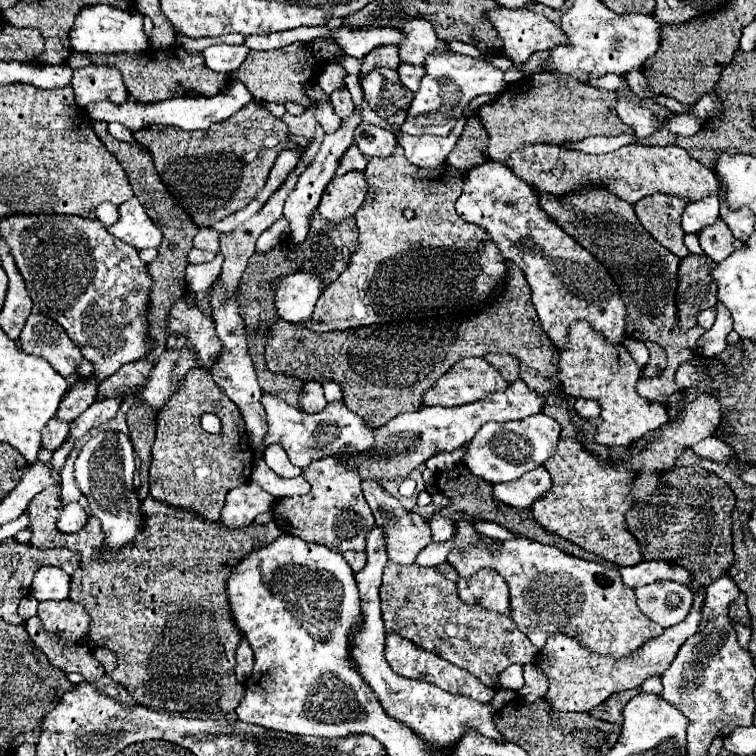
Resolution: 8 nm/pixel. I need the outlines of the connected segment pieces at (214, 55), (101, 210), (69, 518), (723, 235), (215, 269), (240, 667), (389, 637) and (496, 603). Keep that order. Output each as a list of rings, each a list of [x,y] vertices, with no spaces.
[[[218,44],[218,46],[208,46],[204,52],[206,58],[206,66],[212,68],[214,72],[222,72],[222,74],[230,74],[232,70],[236,70],[248,54],[246,46],[230,46],[230,44]]]
[[[104,202],[104,204],[100,204],[100,206],[96,208],[96,218],[98,218],[104,226],[108,226],[108,224],[116,222],[116,212],[118,212],[118,206],[116,206],[116,204]]]
[[[76,502],[74,504],[66,504],[62,508],[62,514],[60,514],[58,522],[56,522],[56,528],[60,532],[64,532],[64,534],[78,532],[86,524],[86,520],[88,520],[88,514],[80,504],[76,504]]]
[[[718,220],[712,228],[704,228],[704,232],[700,234],[700,246],[704,254],[714,262],[722,262],[724,258],[728,258],[738,248],[738,244],[740,242],[732,236],[724,220]]]
[[[218,252],[216,258],[212,262],[208,262],[208,264],[188,266],[188,274],[186,274],[188,276],[188,286],[196,294],[202,294],[208,288],[212,288],[212,280],[216,280],[216,276],[220,276],[222,262],[224,262],[224,256],[222,256],[222,252]]]
[[[244,638],[236,648],[236,678],[246,680],[252,674],[252,666],[254,666],[254,652],[248,640]]]
[[[386,634],[386,660],[390,664],[390,668],[404,676],[404,678],[412,678],[412,680],[424,680],[430,684],[436,684],[438,688],[444,688],[446,692],[454,692],[454,694],[462,694],[462,696],[472,696],[472,700],[480,700],[480,702],[490,702],[494,698],[494,688],[484,686],[478,678],[474,678],[468,670],[458,668],[446,660],[442,660],[440,656],[426,652],[422,648],[418,648],[416,644],[412,644],[410,640],[396,636],[396,634]]]
[[[480,570],[472,574],[470,578],[460,578],[458,580],[458,596],[464,604],[478,604],[486,610],[494,610],[498,614],[508,614],[508,584],[504,582],[502,576],[496,576],[492,570]]]

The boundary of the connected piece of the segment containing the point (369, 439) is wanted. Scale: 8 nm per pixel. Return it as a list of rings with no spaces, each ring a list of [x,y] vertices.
[[[262,394],[262,406],[268,418],[268,432],[262,442],[264,444],[262,452],[270,444],[280,444],[288,454],[290,462],[298,468],[308,468],[314,460],[320,460],[320,458],[356,454],[356,452],[366,454],[374,448],[372,426],[358,414],[350,414],[344,402],[330,402],[324,412],[306,414],[302,410],[296,410],[294,406],[288,406],[284,400],[280,400],[274,394]]]

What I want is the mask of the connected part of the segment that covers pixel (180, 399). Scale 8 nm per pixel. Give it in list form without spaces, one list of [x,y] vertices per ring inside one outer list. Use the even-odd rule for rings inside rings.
[[[190,368],[188,374],[184,376],[182,386],[178,388],[178,394],[174,394],[164,404],[164,408],[158,412],[156,418],[156,438],[152,444],[152,462],[150,462],[150,496],[172,508],[194,512],[204,520],[216,520],[216,516],[220,516],[220,508],[224,506],[224,496],[232,488],[236,488],[236,484],[246,484],[250,480],[252,464],[254,464],[254,454],[248,444],[248,436],[244,432],[244,418],[240,416],[240,410],[216,386],[212,374],[200,368]],[[204,412],[214,412],[220,418],[222,422],[220,434],[208,434],[206,430],[202,430],[200,416]]]

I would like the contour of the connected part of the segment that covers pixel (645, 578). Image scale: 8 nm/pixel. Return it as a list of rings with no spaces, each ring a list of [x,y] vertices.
[[[644,560],[642,564],[636,564],[632,568],[620,568],[620,574],[622,574],[622,580],[624,584],[628,584],[630,588],[636,588],[636,586],[646,586],[646,584],[652,584],[652,582],[660,582],[660,580],[676,580],[678,584],[684,584],[688,586],[692,592],[696,592],[696,588],[692,586],[692,576],[682,570],[682,568],[674,568],[672,564],[668,562],[660,562],[660,560]]]

